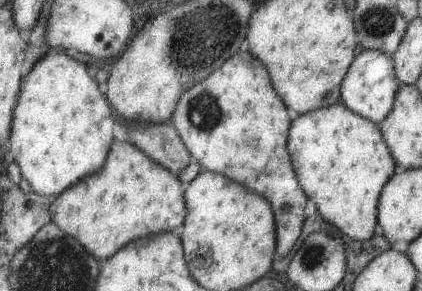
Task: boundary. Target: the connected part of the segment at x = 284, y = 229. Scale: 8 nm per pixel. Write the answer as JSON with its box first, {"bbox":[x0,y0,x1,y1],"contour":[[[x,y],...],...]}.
{"bbox":[170,51,307,257],"contour":[[[248,51],[234,53],[219,69],[207,75],[203,81],[195,83],[179,96],[170,121],[187,151],[198,162],[201,170],[220,173],[231,181],[244,185],[248,190],[262,195],[271,206],[276,235],[276,253],[285,257],[297,237],[301,235],[304,222],[303,209],[307,196],[301,189],[287,153],[287,134],[290,126],[287,106],[271,87],[271,80],[265,66]]]}

